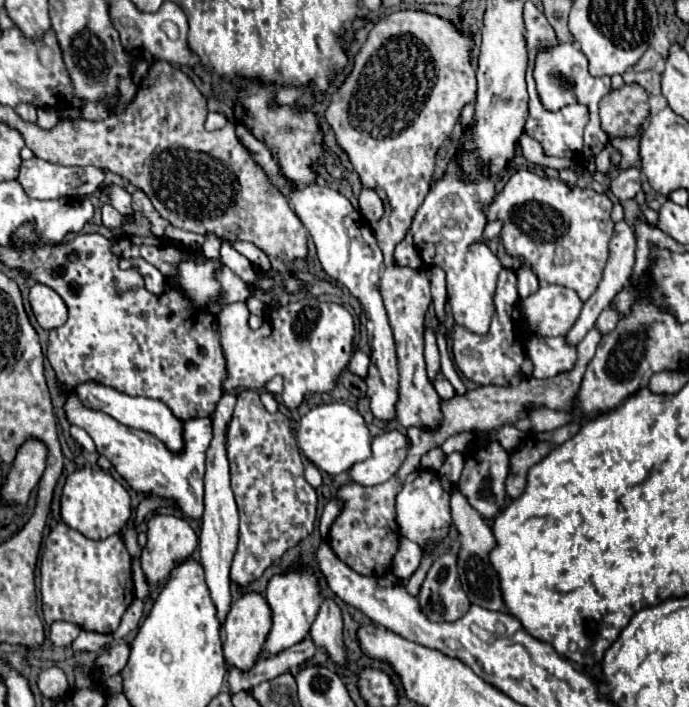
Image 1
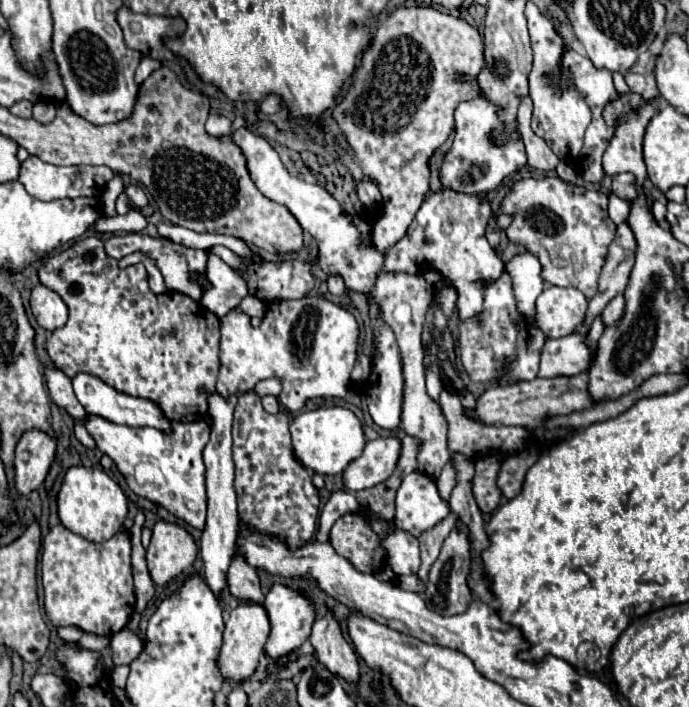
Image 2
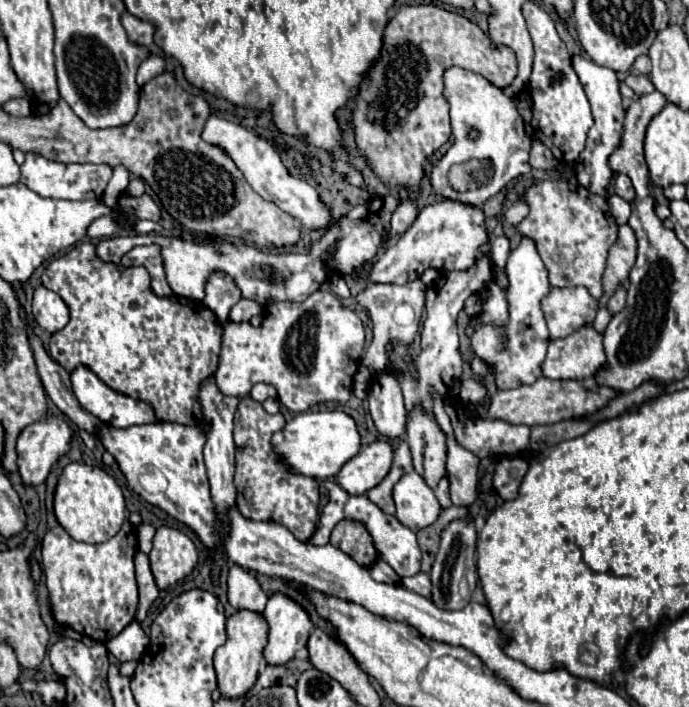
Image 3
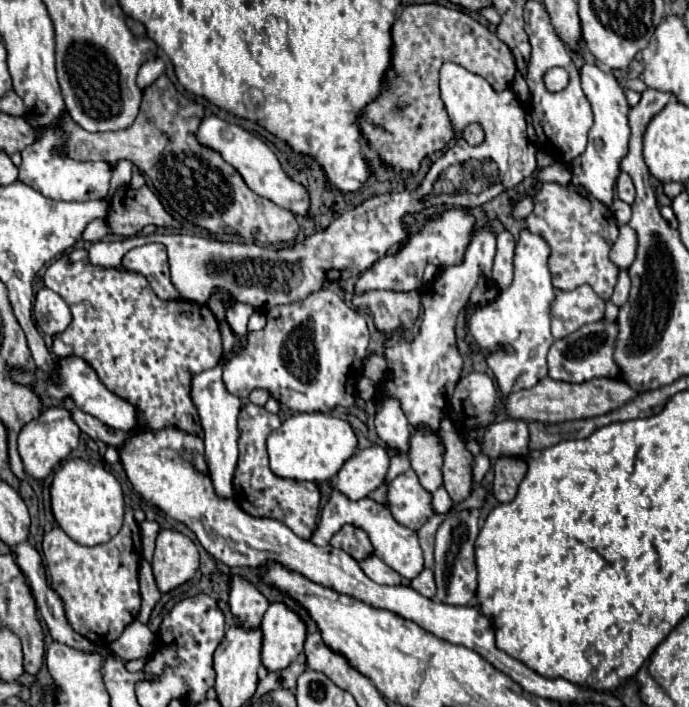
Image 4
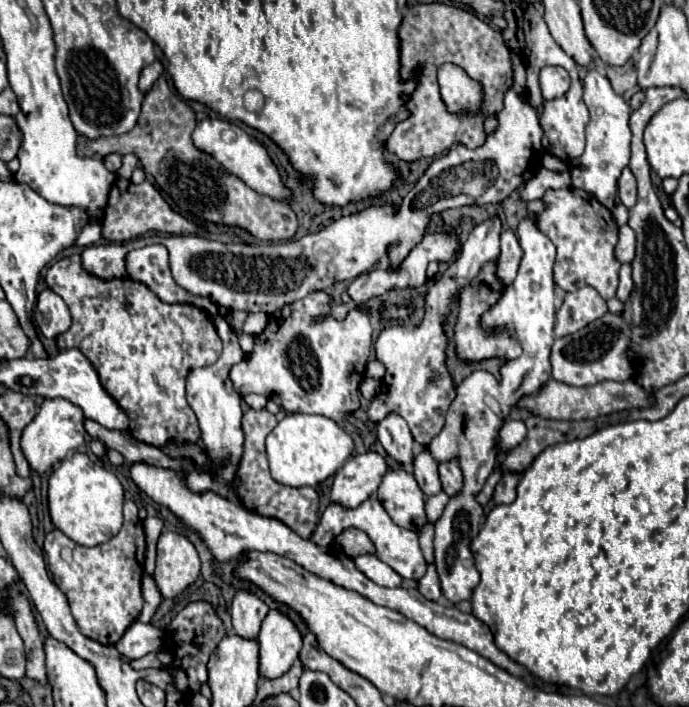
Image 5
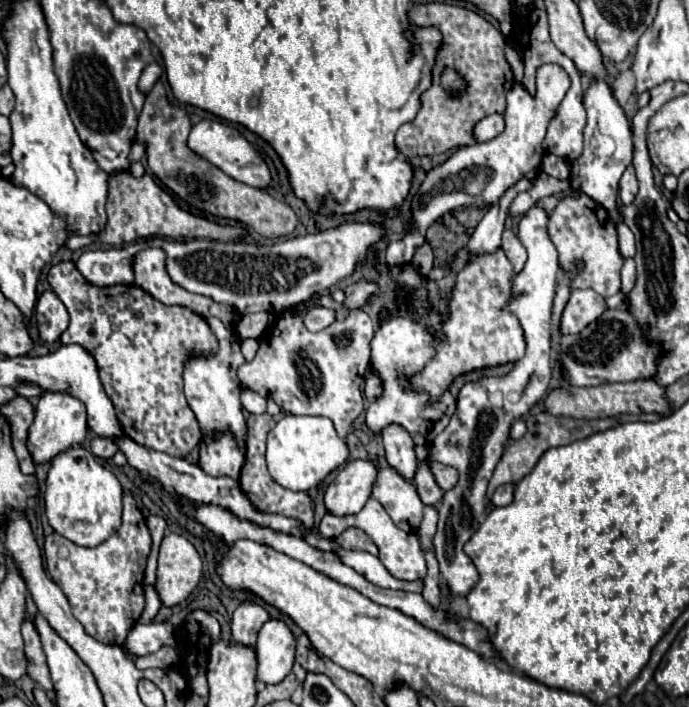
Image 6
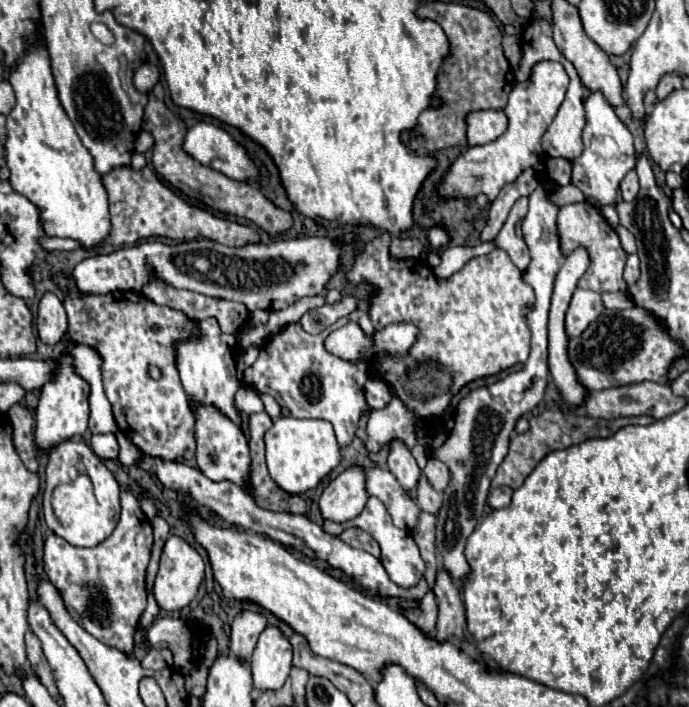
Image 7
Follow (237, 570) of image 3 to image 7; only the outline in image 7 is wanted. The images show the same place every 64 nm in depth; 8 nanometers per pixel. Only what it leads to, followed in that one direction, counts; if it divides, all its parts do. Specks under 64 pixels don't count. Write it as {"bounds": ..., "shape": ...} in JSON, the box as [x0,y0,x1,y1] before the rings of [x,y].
{"bounds":[230,612,266,664],"shape":[[[240,612],[232,622],[230,654],[248,664],[260,632],[266,628],[266,618],[258,612]]]}

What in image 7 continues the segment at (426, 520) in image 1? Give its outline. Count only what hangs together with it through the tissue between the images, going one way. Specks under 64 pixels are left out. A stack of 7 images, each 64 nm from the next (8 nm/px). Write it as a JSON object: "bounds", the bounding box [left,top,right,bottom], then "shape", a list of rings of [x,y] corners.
{"bounds":[364,468,420,530],"shape":[[[364,468],[364,476],[366,476],[366,492],[370,496],[380,498],[386,508],[388,514],[392,516],[394,524],[402,530],[412,530],[416,526],[416,520],[420,516],[420,508],[416,506],[416,500],[410,498],[400,484],[396,482],[396,478],[392,476],[390,470],[380,470],[380,468]]]}

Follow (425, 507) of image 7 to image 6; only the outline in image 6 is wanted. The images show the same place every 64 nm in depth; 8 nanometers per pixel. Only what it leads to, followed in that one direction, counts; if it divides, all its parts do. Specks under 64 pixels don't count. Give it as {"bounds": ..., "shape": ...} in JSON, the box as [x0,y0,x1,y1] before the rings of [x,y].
{"bounds":[414,464,444,506],"shape":[[[422,464],[418,468],[414,484],[416,484],[418,496],[424,502],[424,506],[436,506],[436,504],[440,504],[440,496],[444,492],[440,488],[436,488],[436,482],[432,480],[432,472],[428,472],[428,464]]]}

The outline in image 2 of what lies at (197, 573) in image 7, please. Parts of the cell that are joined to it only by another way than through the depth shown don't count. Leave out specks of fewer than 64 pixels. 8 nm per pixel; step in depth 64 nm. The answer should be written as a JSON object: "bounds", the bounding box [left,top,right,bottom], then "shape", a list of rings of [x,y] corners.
{"bounds":[146,522,198,586],"shape":[[[158,522],[154,526],[152,542],[146,550],[146,560],[156,586],[164,586],[192,568],[196,556],[198,548],[182,526],[170,522]]]}

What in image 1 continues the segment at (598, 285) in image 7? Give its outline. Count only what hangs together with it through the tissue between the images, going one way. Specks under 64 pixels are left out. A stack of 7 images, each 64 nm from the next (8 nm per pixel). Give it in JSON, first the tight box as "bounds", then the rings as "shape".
{"bounds":[486,170,614,302],"shape":[[[520,170],[506,182],[504,190],[498,198],[486,208],[488,220],[504,220],[504,228],[500,238],[510,256],[520,256],[524,262],[532,266],[536,276],[548,284],[560,284],[578,292],[578,296],[586,302],[598,288],[602,278],[602,270],[608,260],[608,242],[614,234],[614,222],[610,218],[612,202],[606,194],[598,194],[590,188],[568,186],[556,178],[540,178],[534,172]]]}

